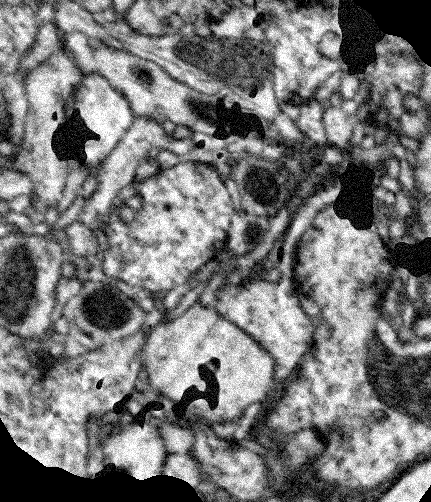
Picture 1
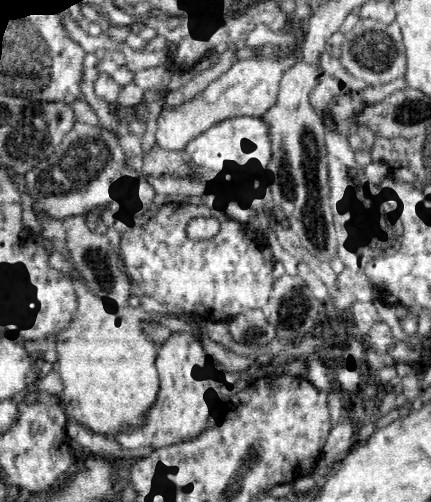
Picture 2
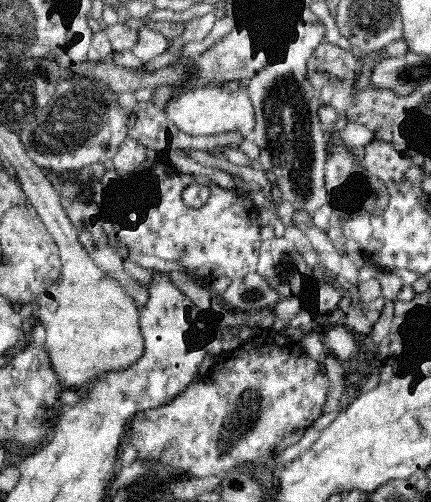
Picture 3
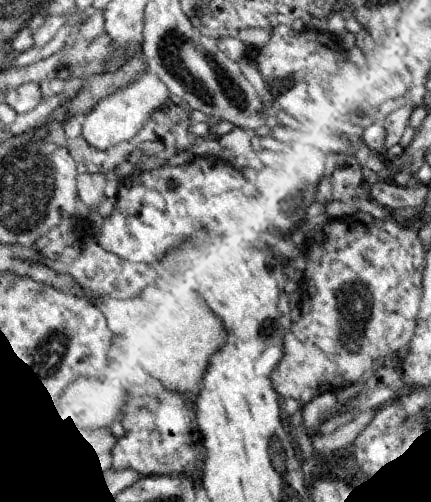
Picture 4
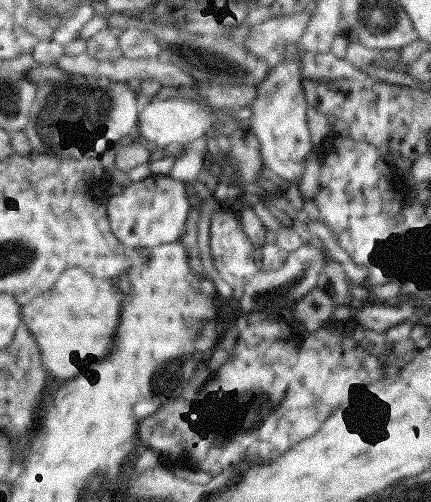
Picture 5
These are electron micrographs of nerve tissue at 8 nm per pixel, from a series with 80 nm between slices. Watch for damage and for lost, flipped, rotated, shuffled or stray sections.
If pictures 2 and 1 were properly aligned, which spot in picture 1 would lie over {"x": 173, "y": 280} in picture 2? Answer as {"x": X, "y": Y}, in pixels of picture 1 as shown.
{"x": 165, "y": 256}

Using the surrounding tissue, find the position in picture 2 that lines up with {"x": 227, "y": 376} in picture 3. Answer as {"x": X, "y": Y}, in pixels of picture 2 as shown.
{"x": 240, "y": 411}

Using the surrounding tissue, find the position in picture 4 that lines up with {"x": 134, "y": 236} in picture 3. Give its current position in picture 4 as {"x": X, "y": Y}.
{"x": 145, "y": 255}

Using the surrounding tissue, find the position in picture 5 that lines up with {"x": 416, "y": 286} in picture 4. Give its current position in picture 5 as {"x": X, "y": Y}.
{"x": 319, "y": 420}

